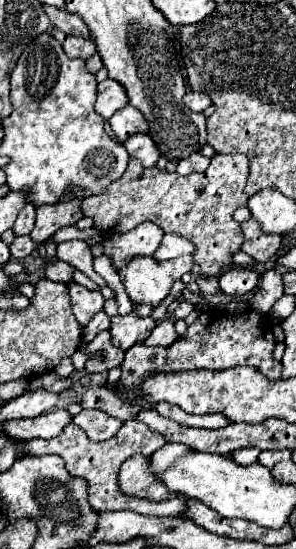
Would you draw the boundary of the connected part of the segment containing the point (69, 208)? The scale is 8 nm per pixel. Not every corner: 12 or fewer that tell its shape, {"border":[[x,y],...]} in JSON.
{"border":[[82,189],[54,205],[36,209],[30,237],[48,241],[58,229],[76,225],[82,215]]}

